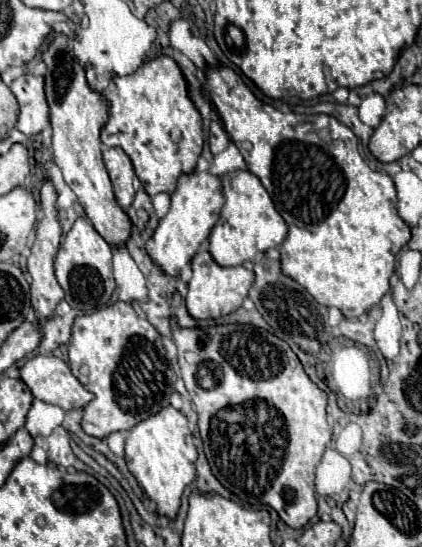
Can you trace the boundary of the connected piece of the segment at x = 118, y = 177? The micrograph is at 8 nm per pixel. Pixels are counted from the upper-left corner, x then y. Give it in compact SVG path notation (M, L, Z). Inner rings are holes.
M105 147L103 149L103 161L105 161L105 167L109 171L117 203L123 209L127 209L133 203L133 197L135 197L135 187L133 187L135 171L133 171L131 159L119 147L113 147L113 149Z

